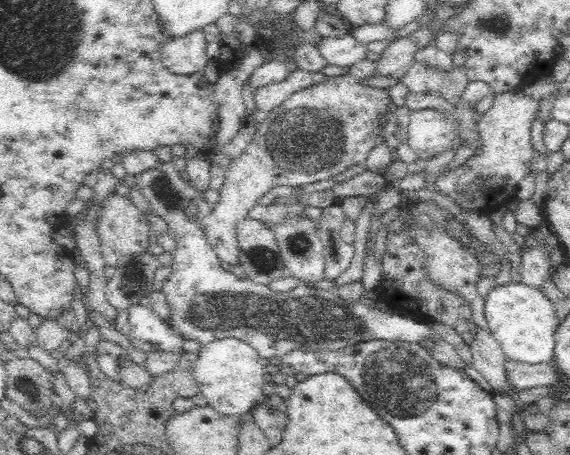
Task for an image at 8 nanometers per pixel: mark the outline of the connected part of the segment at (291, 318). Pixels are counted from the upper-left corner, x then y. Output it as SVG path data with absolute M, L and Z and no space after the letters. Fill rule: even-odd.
M171 161L160 162L158 168L138 174L136 184L149 202L151 208L166 224L176 237L176 248L173 254L172 269L164 281L162 292L166 297L166 304L170 313L168 321L170 326L183 338L183 340L196 340L200 346L206 346L213 340L222 338L236 338L248 343L256 353L265 359L282 358L294 350L318 352L318 350L338 351L356 343L385 340L402 341L410 343L423 343L436 340L429 325L409 318L405 313L381 312L374 306L359 301L346 302L340 298L337 290L318 289L315 286L298 284L289 291L273 291L267 285L256 284L247 277L236 277L232 271L226 271L220 265L220 258L216 251L207 243L204 233L195 221L190 221L184 215L184 208L190 204L192 198L201 196L198 190L186 183Z

